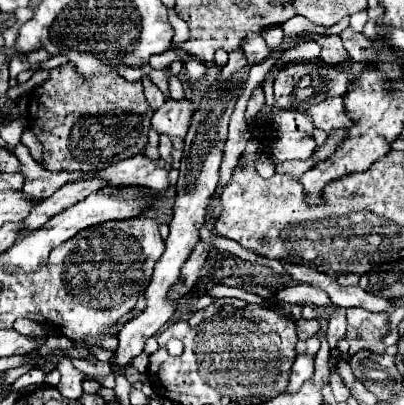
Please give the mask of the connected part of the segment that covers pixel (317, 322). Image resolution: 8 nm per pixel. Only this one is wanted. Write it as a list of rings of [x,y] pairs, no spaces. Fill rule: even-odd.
[[[299,318],[295,324],[297,324],[297,334],[299,334],[299,338],[301,338],[301,340],[307,340],[307,338],[311,338],[313,334],[317,334],[317,332],[321,330],[323,320],[321,320],[321,318],[311,318],[311,320]]]

